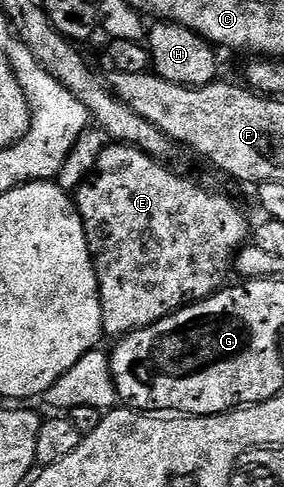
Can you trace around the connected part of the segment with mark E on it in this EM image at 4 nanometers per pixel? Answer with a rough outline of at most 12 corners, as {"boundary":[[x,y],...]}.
{"boundary":[[107,144],[76,192],[121,339],[227,284],[252,221]]}

